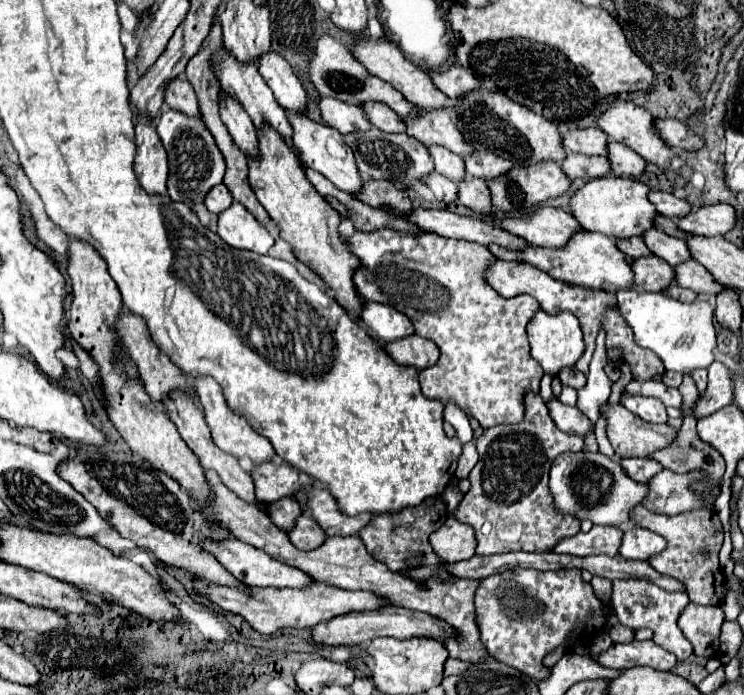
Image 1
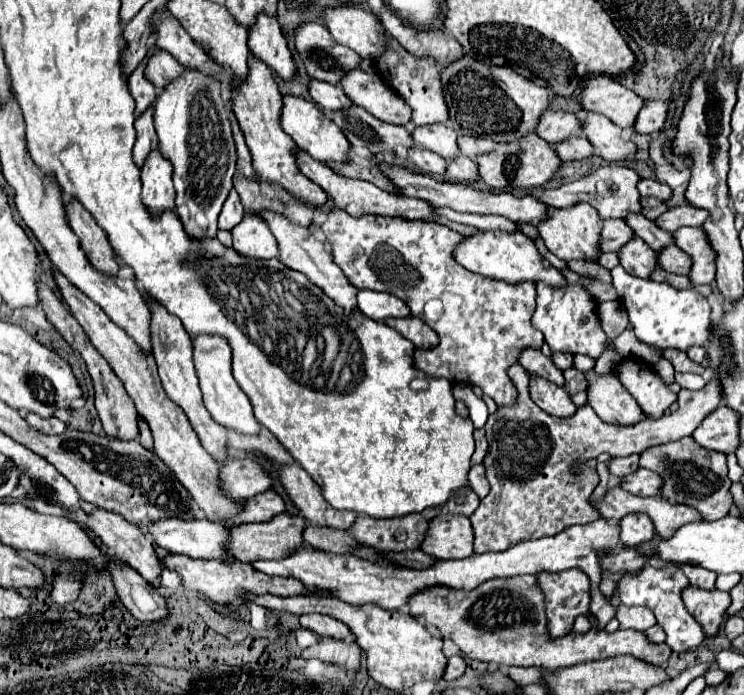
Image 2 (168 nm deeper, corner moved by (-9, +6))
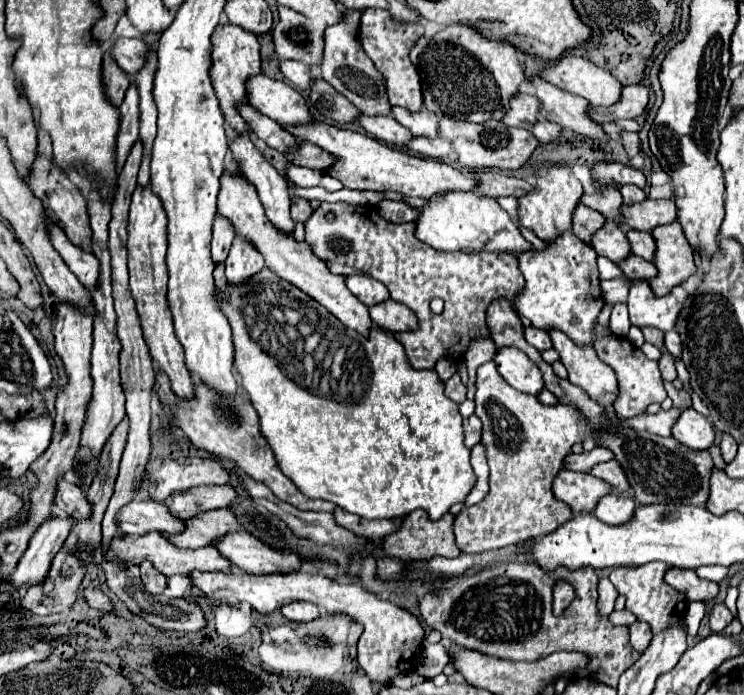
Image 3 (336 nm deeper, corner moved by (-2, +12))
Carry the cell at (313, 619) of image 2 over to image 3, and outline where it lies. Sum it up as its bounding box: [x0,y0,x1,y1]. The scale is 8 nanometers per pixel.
[282,602,320,624]

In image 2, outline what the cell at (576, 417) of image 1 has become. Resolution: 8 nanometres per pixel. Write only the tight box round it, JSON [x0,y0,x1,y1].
[529,374,575,416]

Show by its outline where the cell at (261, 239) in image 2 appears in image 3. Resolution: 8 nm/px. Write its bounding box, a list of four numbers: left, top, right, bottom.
[226,236,264,284]

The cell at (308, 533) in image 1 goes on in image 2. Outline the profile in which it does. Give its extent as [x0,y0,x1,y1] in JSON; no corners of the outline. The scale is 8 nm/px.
[227,512,307,562]

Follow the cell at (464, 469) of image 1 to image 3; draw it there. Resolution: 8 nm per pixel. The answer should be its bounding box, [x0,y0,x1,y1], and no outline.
[464,416,482,448]

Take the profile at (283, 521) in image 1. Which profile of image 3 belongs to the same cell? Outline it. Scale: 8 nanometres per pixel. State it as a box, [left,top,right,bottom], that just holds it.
[168,486,238,520]

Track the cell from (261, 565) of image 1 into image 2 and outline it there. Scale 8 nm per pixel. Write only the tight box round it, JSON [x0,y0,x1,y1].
[147,518,231,558]

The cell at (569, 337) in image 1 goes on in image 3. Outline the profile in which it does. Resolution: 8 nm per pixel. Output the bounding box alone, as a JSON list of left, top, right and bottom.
[516,232,604,346]

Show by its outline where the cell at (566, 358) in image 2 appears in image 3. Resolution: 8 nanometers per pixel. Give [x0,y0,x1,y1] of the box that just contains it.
[524,326,552,352]

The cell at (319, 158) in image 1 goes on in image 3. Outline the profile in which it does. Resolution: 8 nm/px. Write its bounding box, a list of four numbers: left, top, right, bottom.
[248,74,314,126]

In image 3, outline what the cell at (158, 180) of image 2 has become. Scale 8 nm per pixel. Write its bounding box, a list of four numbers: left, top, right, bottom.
[128,186,194,400]

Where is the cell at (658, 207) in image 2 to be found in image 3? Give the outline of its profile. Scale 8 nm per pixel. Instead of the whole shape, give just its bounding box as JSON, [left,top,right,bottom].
[620,184,648,204]

